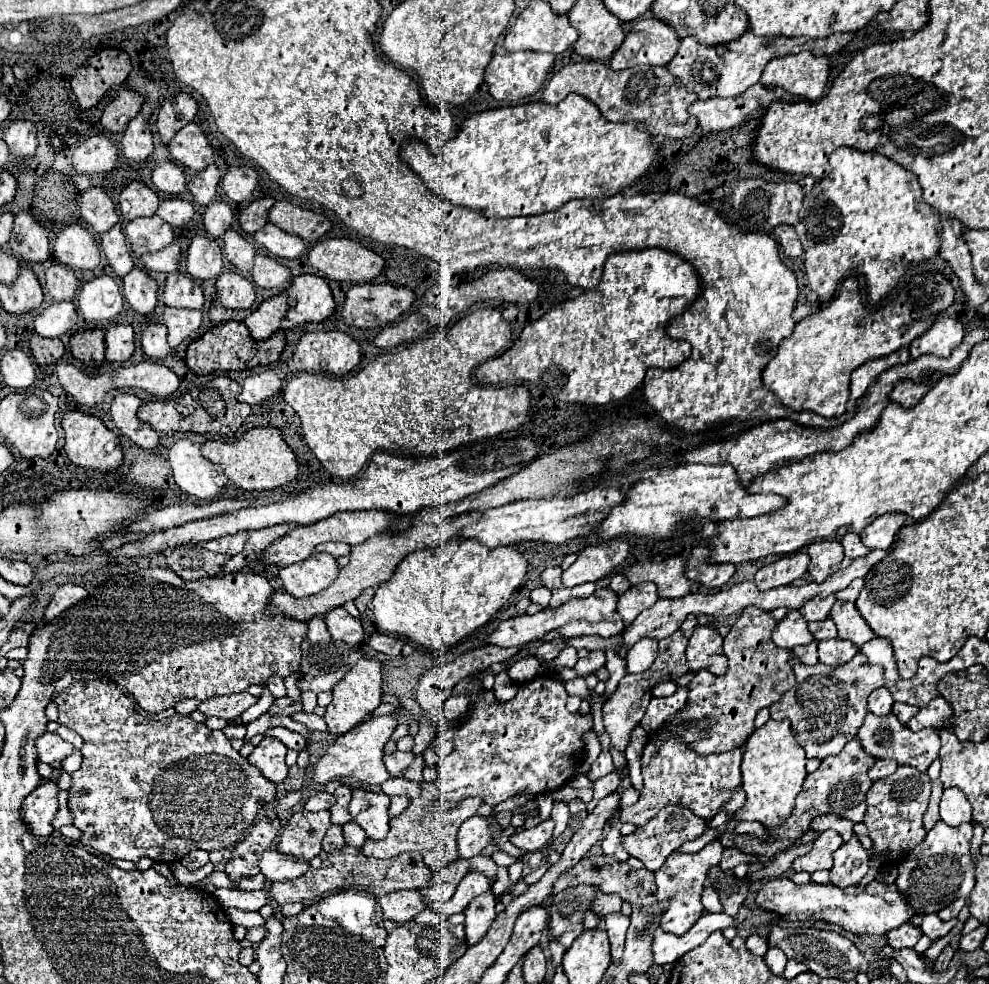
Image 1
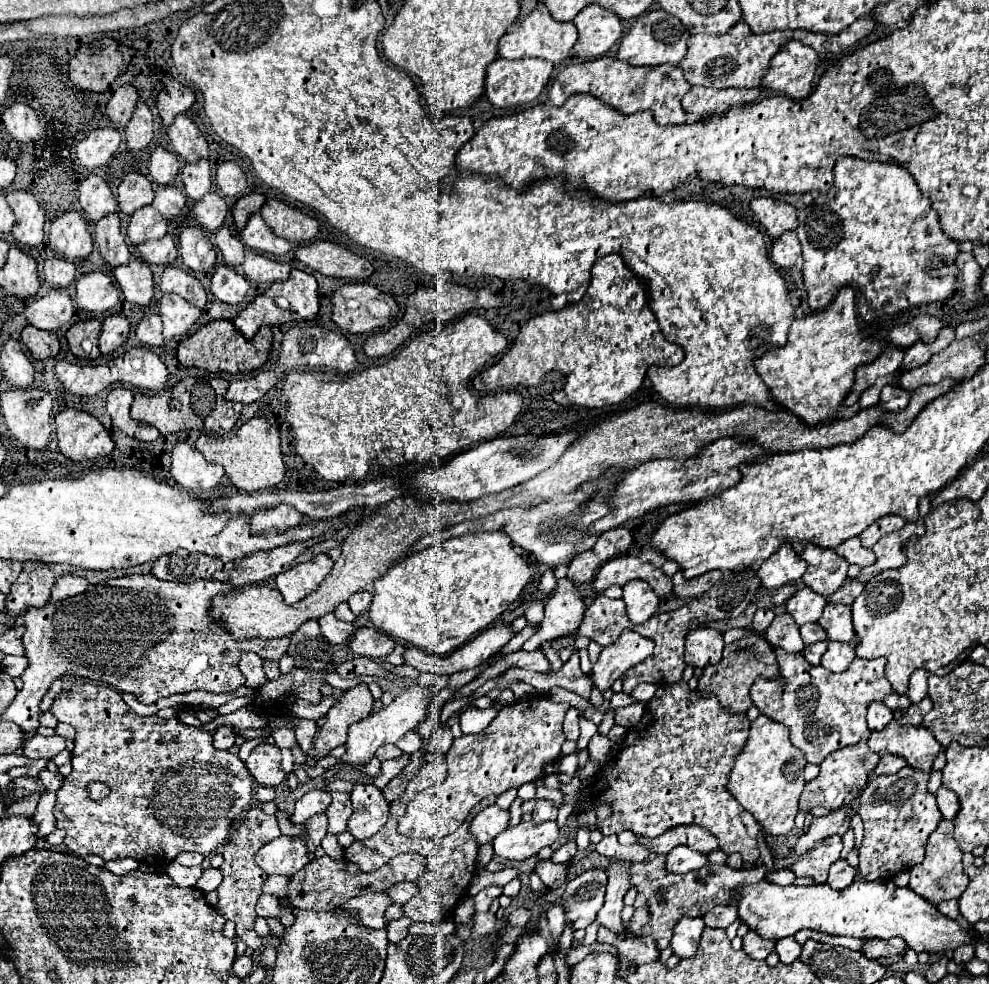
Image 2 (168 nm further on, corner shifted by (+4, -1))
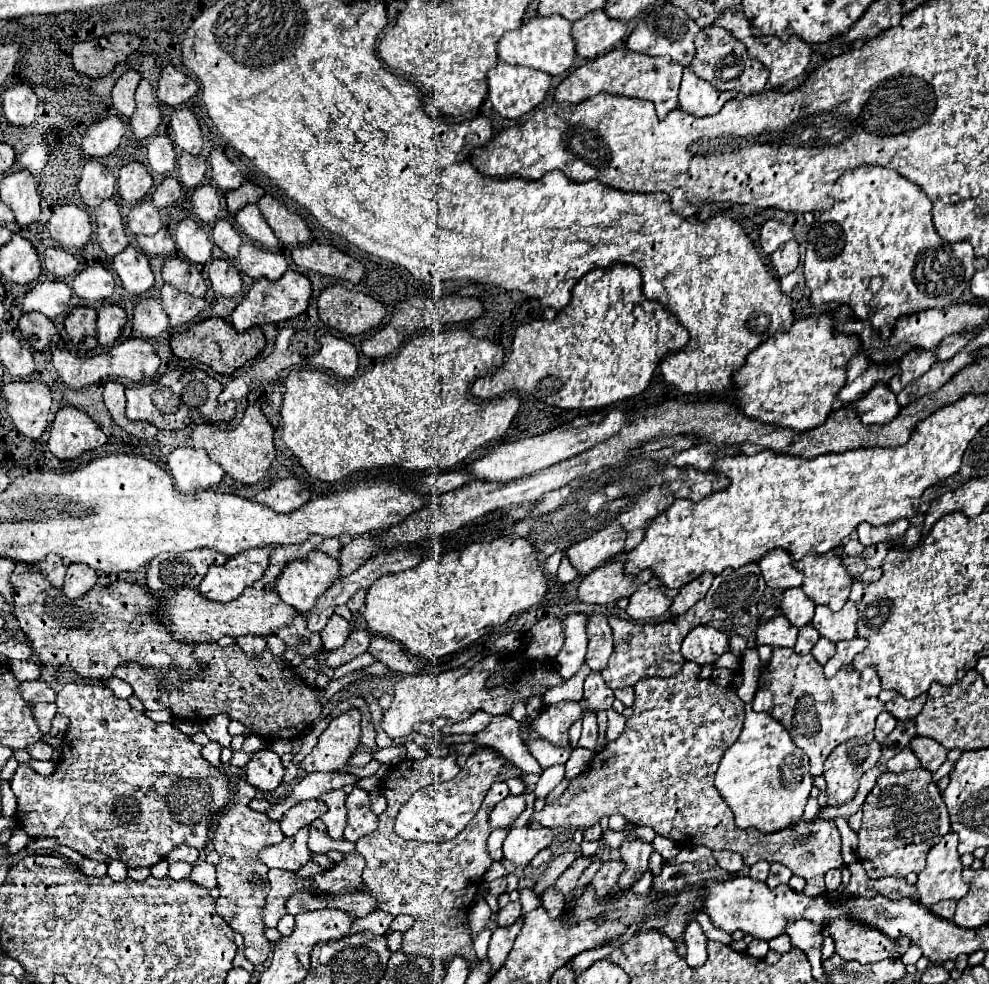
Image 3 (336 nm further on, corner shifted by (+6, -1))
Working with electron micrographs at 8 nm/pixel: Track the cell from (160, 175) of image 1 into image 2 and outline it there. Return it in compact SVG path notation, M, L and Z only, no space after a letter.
M156 147L152 151L152 157L150 157L150 177L158 185L172 185L176 175L178 175L178 157L176 157L176 153L172 153L164 147Z

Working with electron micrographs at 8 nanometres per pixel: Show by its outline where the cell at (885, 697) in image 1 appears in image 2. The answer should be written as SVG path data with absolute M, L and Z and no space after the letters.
M880 701L880 703L872 703L868 707L868 727L870 731L882 731L882 727L886 727L892 721L892 711Z

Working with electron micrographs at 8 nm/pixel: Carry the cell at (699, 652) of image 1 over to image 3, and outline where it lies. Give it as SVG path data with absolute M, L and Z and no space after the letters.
M698 625L682 641L682 655L686 661L694 661L698 665L714 663L720 655L728 651L728 635L710 627Z

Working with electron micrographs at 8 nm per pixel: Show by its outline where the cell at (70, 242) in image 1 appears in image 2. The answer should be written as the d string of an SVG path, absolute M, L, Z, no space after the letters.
M70 211L52 221L49 244L68 261L82 259L92 251L92 235L88 231L88 221L78 211Z

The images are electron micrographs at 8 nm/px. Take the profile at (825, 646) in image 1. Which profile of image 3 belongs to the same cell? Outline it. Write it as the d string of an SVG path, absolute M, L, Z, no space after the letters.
M854 637L850 641L838 641L836 643L836 655L824 665L824 675L826 677L834 677L838 673L838 669L844 667L844 665L850 665L852 659L854 659L854 655L860 653L866 645L868 643L862 637Z

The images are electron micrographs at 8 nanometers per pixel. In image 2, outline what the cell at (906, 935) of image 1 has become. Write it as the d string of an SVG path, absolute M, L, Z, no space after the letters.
M866 939L862 947L862 955L868 959L880 959L880 957L894 957L902 955L906 951L906 943L894 939L894 941L882 941L882 939Z

